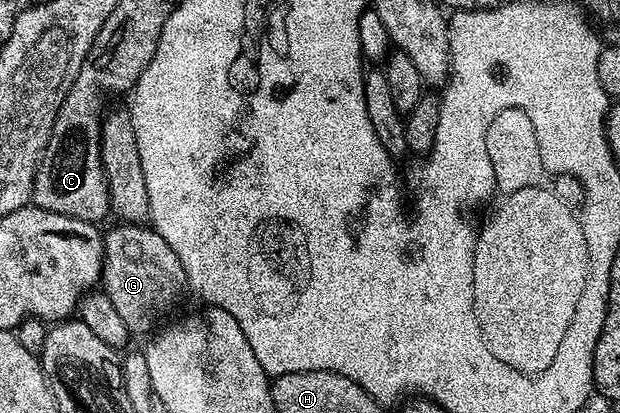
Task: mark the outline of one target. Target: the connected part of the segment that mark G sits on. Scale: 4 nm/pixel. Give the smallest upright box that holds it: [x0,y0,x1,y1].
[102,224,187,333]

